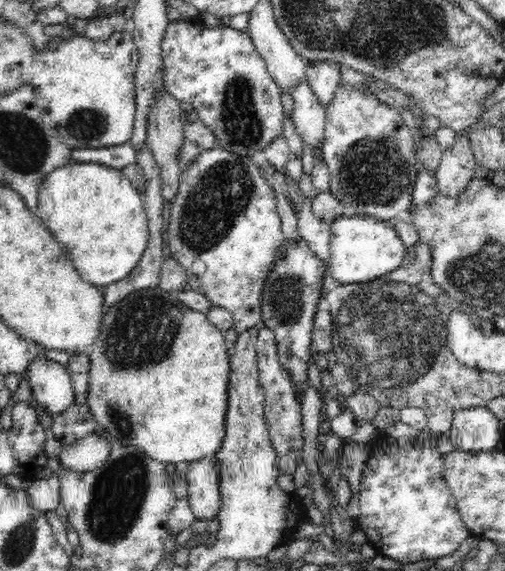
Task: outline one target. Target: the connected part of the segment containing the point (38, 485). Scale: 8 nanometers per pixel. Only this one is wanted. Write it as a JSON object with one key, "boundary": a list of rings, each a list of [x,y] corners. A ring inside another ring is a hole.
{"boundary":[[[40,474],[26,489],[30,504],[33,508],[46,514],[55,511],[61,503],[61,484],[58,474],[45,477]]]}

